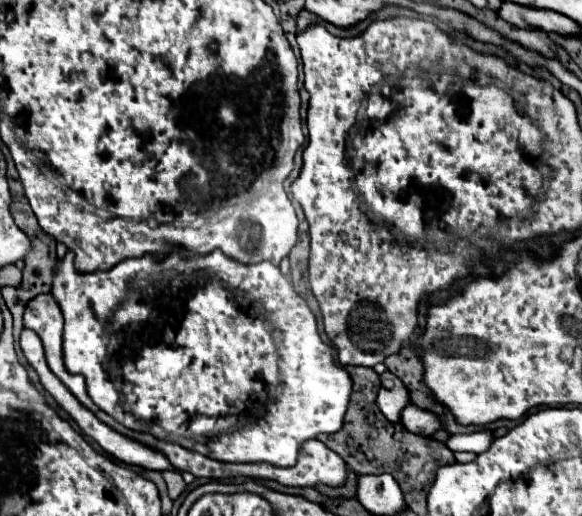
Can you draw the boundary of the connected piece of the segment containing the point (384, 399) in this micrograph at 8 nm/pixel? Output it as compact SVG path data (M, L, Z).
M384 371L380 375L380 391L376 397L376 405L382 411L382 415L390 421L390 423L398 423L400 411L410 403L408 391L402 385L402 381L392 375L390 371Z

